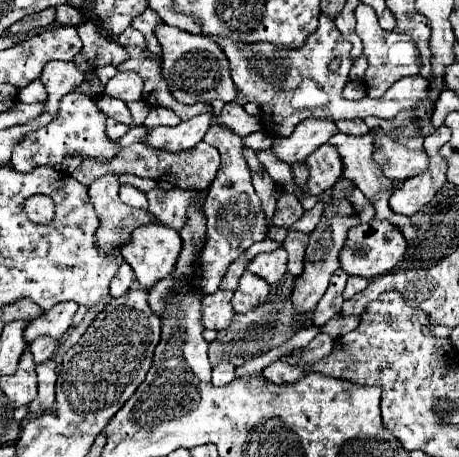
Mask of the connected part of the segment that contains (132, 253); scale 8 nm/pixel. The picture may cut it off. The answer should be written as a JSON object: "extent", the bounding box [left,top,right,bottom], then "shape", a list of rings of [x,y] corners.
{"extent":[121,223,181,289],"shape":[[[149,223],[133,231],[131,241],[121,249],[121,255],[133,267],[139,285],[143,289],[151,289],[157,281],[165,279],[175,269],[179,251],[181,251],[181,239],[175,229],[159,225],[159,223]]]}

